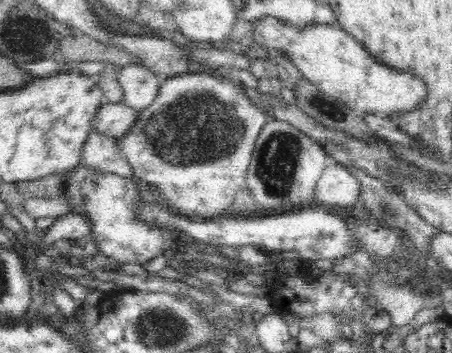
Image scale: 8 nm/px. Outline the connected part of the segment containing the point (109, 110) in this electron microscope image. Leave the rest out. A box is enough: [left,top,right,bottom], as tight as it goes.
[94,103,138,138]

